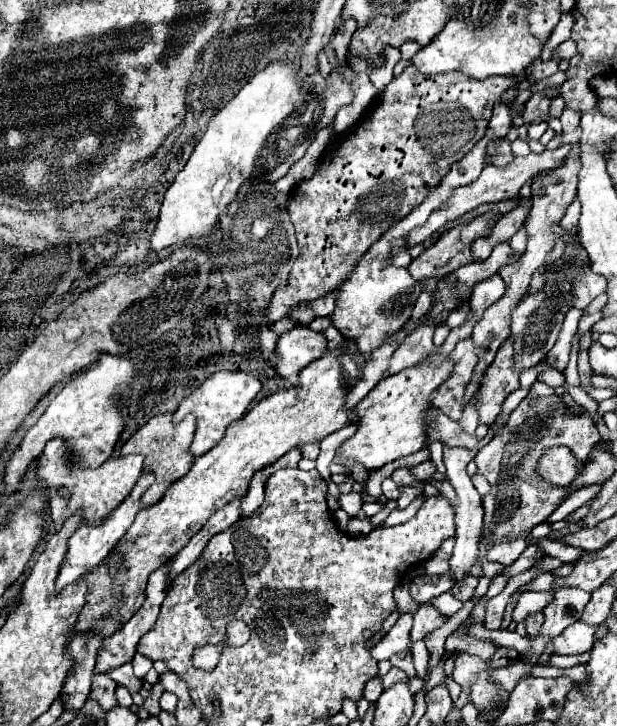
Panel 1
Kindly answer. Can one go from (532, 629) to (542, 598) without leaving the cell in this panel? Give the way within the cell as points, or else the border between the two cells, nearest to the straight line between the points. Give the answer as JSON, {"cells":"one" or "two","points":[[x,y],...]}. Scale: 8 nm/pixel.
{"cells":"two","points":[[524,621],[525,618],[529,616],[529,614],[533,614],[533,612],[539,612],[539,610],[544,610]]}

